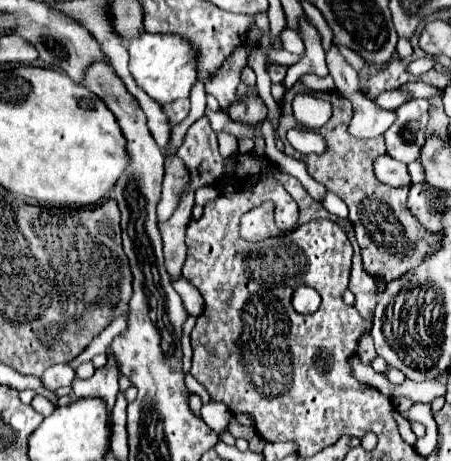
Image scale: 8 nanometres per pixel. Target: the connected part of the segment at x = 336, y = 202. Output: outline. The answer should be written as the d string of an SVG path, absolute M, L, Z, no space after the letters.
M327 192L327 194L325 194L325 198L323 198L323 206L325 206L331 214L335 214L337 218L347 220L347 204L345 204L339 196L335 196L333 192Z

